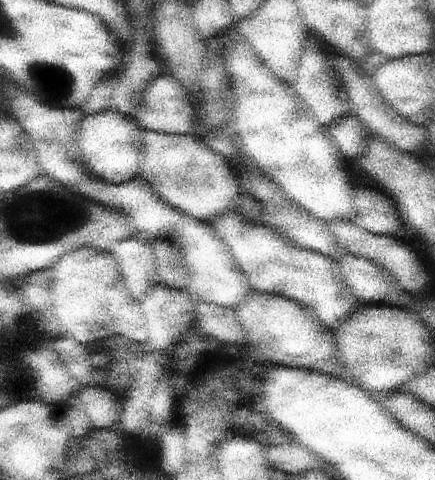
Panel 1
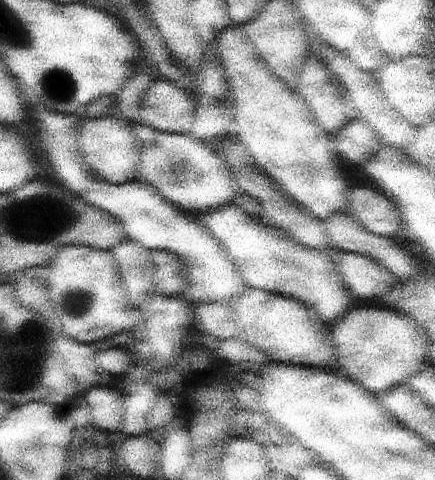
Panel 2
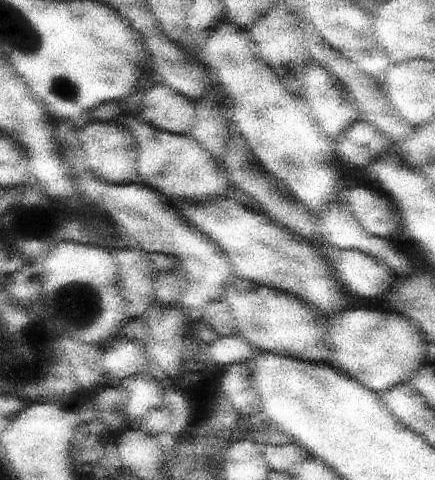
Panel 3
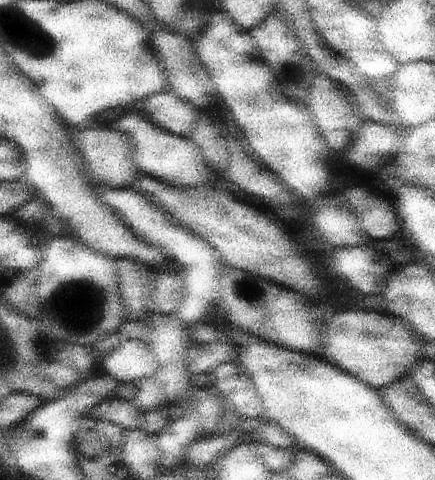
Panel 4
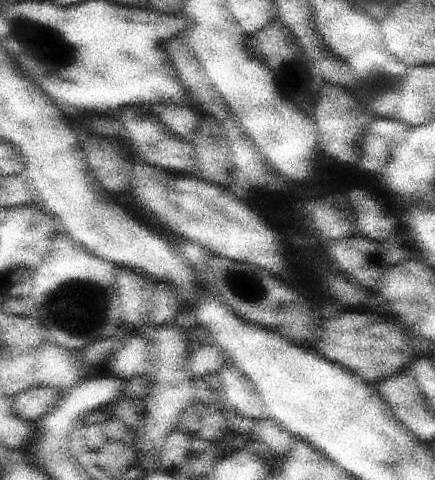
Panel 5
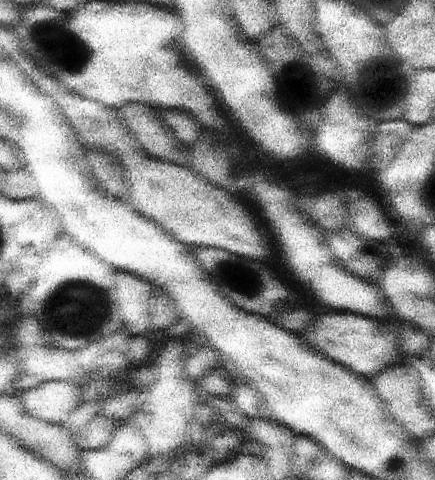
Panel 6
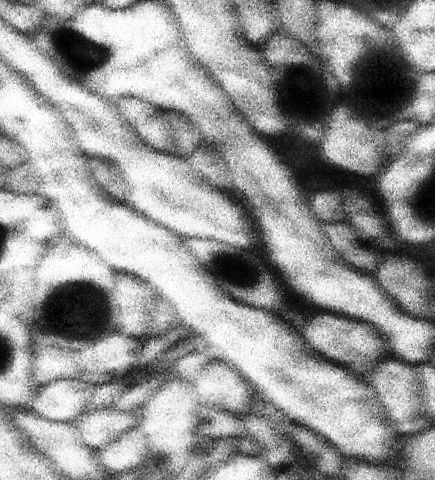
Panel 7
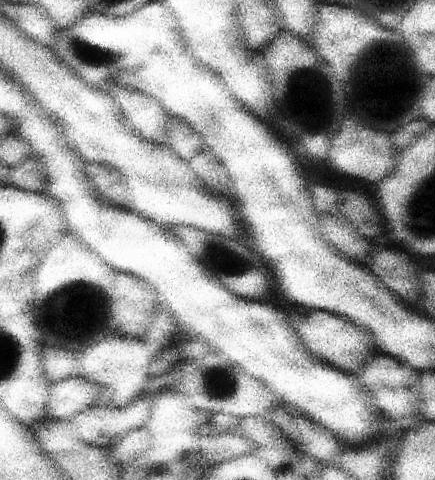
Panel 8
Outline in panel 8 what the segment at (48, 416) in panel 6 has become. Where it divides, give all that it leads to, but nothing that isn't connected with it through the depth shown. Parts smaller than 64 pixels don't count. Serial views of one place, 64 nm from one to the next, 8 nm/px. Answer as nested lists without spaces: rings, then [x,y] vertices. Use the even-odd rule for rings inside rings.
[[[70,378],[55,384],[54,402],[48,404],[53,420],[65,421],[78,410],[94,406],[102,392],[102,386],[86,378]]]

